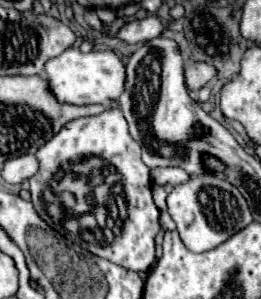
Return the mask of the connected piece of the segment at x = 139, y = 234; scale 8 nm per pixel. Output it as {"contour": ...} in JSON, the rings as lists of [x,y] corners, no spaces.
{"contour":[[[112,100],[110,108],[98,116],[76,118],[76,120],[64,124],[62,130],[50,142],[46,142],[38,150],[36,156],[40,160],[40,172],[36,176],[32,176],[32,180],[30,180],[32,204],[36,208],[36,212],[50,226],[53,226],[54,222],[48,216],[48,212],[44,210],[42,192],[48,188],[50,180],[58,174],[58,168],[62,168],[64,164],[80,162],[86,156],[100,156],[106,162],[110,162],[124,180],[124,196],[126,196],[126,204],[128,204],[128,218],[122,224],[122,233],[114,238],[112,244],[93,244],[89,251],[98,257],[106,258],[106,260],[126,268],[126,270],[132,270],[132,272],[150,270],[150,266],[156,260],[154,238],[160,232],[160,210],[154,204],[152,192],[150,192],[150,168],[140,158],[140,146],[128,134],[128,124],[126,124],[120,108],[118,108],[118,102]]]}

